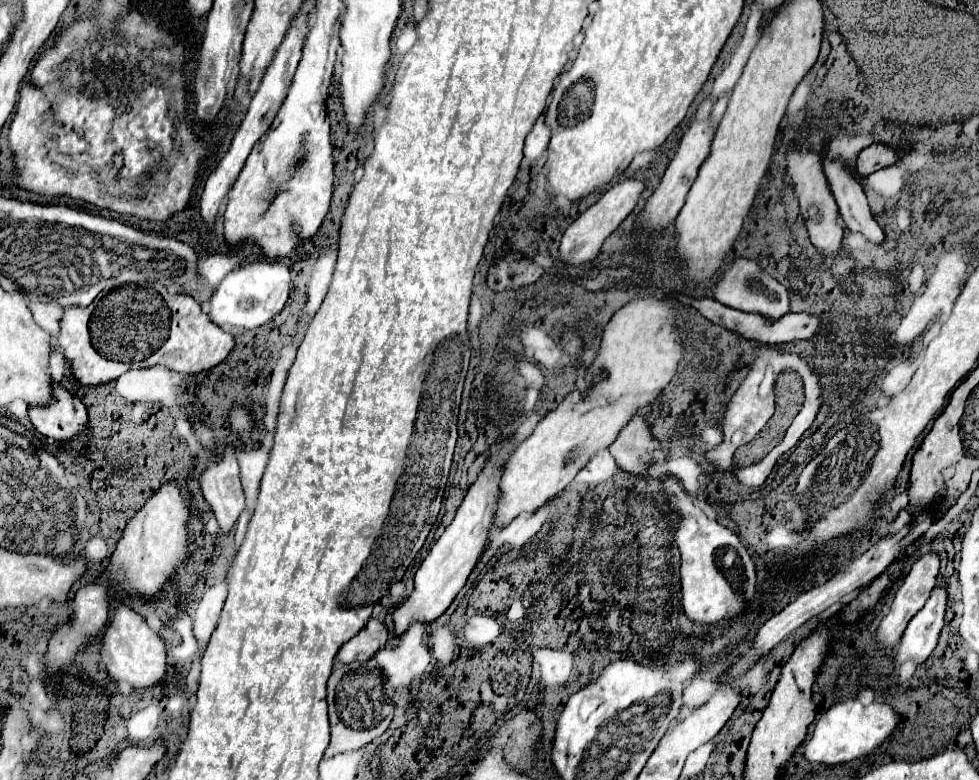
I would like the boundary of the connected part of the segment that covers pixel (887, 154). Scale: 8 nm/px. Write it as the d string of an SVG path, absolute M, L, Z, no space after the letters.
M872 144L860 152L856 172L860 178L866 178L872 172L878 172L882 168L896 164L898 158L900 158L900 150L894 150L886 144Z

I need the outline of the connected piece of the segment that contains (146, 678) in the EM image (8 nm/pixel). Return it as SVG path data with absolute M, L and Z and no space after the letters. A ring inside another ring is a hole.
M116 606L110 614L110 620L104 628L100 656L106 664L106 670L112 678L130 684L132 688L148 688L158 684L166 674L166 646L160 636L146 624L146 620L130 610L128 606Z

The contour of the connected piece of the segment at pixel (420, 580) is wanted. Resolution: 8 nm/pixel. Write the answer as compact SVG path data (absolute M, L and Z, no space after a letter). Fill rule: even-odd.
M504 444L492 448L490 462L484 466L476 484L468 490L462 506L458 508L454 522L444 530L444 534L432 546L430 554L422 560L418 572L414 576L414 592L392 614L392 622L394 622L392 634L394 636L402 636L416 622L428 624L428 622L436 620L440 614L446 612L446 608L452 604L456 594L466 584L470 572L474 570L474 566L478 562L478 556L480 556L484 544L488 542L488 534L492 528L492 516L494 516L496 502L498 502L498 480L502 476L502 468L496 468L494 462L496 462L498 454L502 452L502 448L504 448Z

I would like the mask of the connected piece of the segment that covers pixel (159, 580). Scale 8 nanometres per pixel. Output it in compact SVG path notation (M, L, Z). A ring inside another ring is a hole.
M174 482L164 484L146 506L128 522L122 540L116 546L112 562L108 566L108 578L118 580L132 594L156 596L174 568L186 558L186 522L188 522L188 504L180 496L180 490Z

